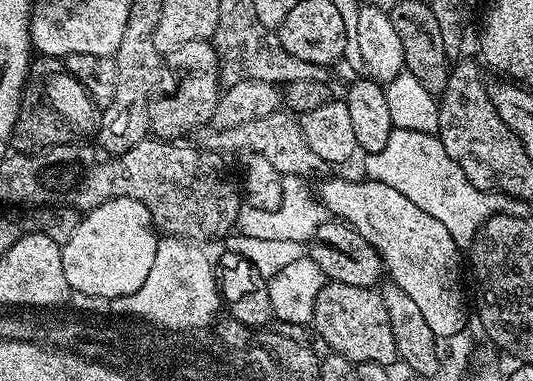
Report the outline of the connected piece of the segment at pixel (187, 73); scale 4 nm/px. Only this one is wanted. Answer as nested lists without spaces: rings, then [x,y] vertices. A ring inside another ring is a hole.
[[[185,41],[185,45],[173,49],[173,53],[166,56],[165,67],[169,72],[165,79],[167,92],[160,99],[158,96],[151,100],[150,134],[157,139],[179,141],[184,138],[182,135],[195,130],[198,132],[214,120],[217,101],[221,94],[219,57],[211,41]]]

